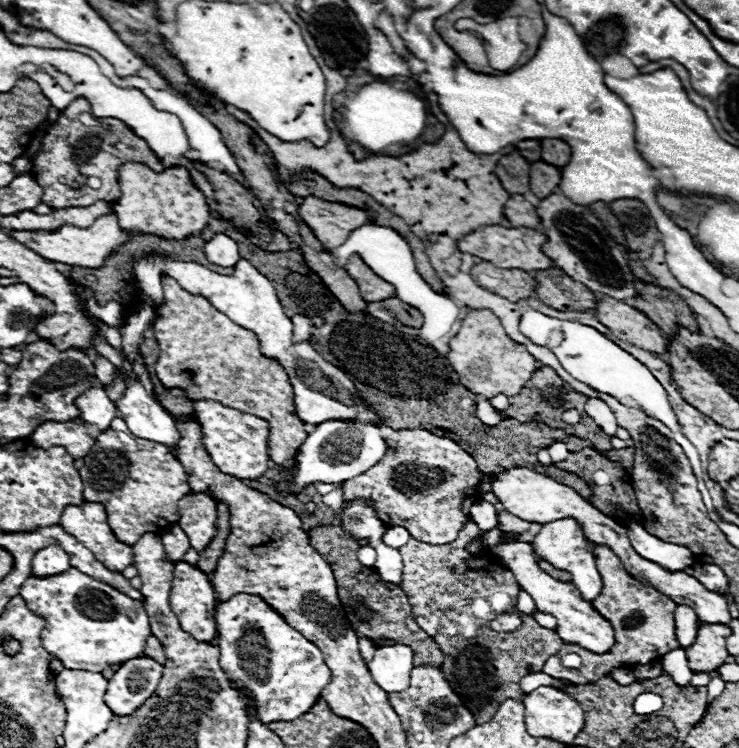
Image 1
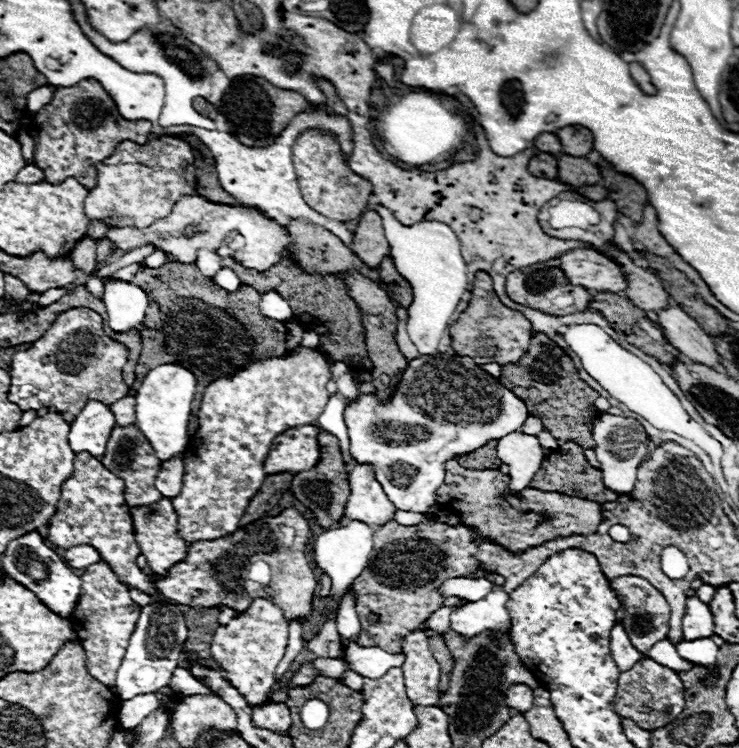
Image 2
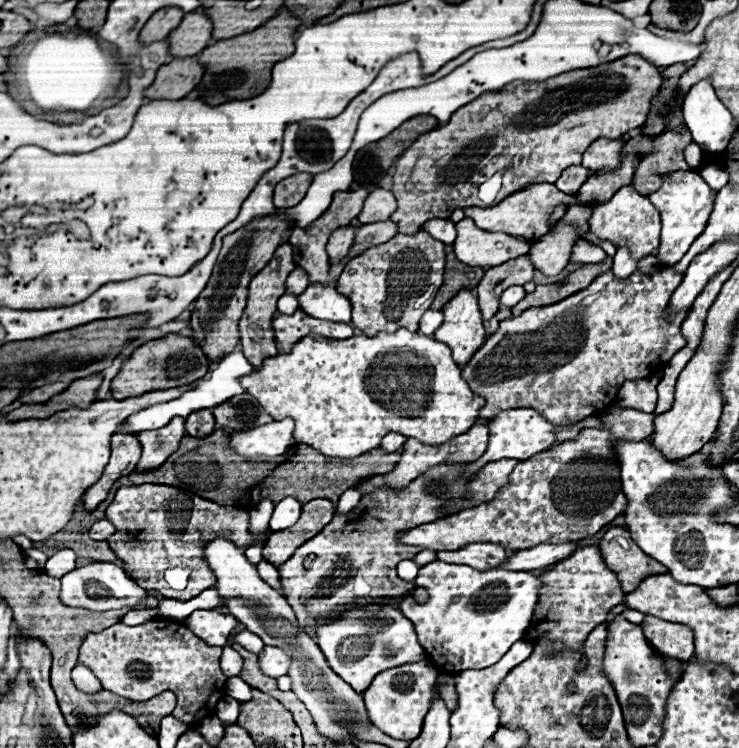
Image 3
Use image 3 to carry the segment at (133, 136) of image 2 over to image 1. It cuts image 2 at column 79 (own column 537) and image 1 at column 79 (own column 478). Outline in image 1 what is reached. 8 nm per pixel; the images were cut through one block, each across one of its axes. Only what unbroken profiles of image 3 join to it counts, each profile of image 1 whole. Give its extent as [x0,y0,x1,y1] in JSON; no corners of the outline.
[32,98,164,208]

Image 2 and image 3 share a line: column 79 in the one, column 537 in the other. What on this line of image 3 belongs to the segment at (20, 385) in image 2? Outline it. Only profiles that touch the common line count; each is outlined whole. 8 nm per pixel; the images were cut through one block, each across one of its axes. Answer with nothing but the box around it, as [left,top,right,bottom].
[462,266,686,424]

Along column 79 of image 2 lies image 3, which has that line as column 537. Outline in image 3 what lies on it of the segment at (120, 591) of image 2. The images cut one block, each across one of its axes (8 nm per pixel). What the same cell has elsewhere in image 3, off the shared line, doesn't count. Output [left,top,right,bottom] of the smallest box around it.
[528,546,624,650]

